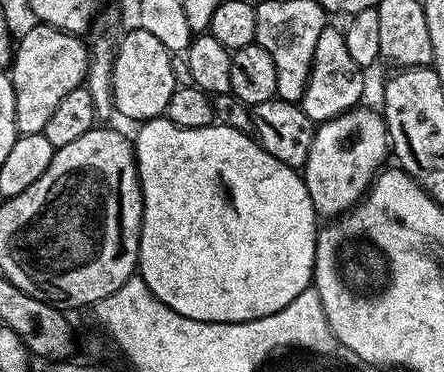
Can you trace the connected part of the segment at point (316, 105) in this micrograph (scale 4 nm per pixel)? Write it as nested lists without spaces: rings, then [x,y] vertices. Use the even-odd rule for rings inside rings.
[[[326,27],[315,43],[315,55],[307,79],[307,89],[303,91],[300,107],[315,123],[330,121],[348,109],[356,109],[362,104],[361,96],[365,93],[365,77],[362,66],[351,59],[347,51],[345,34],[340,28]]]

